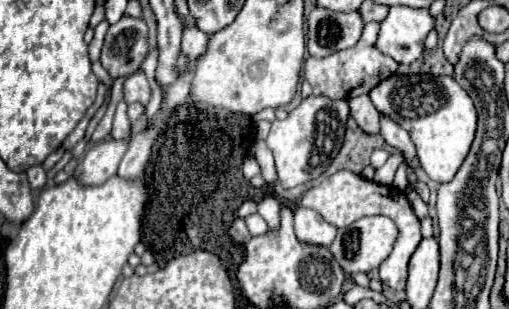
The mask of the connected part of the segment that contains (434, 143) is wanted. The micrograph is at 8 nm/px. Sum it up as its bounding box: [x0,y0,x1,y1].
[371,74,477,182]

